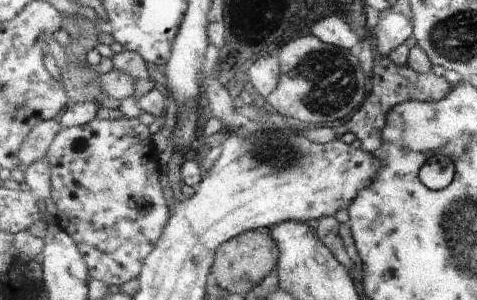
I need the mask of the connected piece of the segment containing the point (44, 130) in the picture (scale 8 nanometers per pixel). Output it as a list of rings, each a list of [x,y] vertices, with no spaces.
[[[51,119],[38,123],[31,133],[27,141],[21,147],[19,153],[19,163],[21,163],[21,170],[23,167],[33,165],[35,161],[43,159],[48,154],[49,148],[53,145],[55,137],[61,133],[62,125],[58,119]]]

